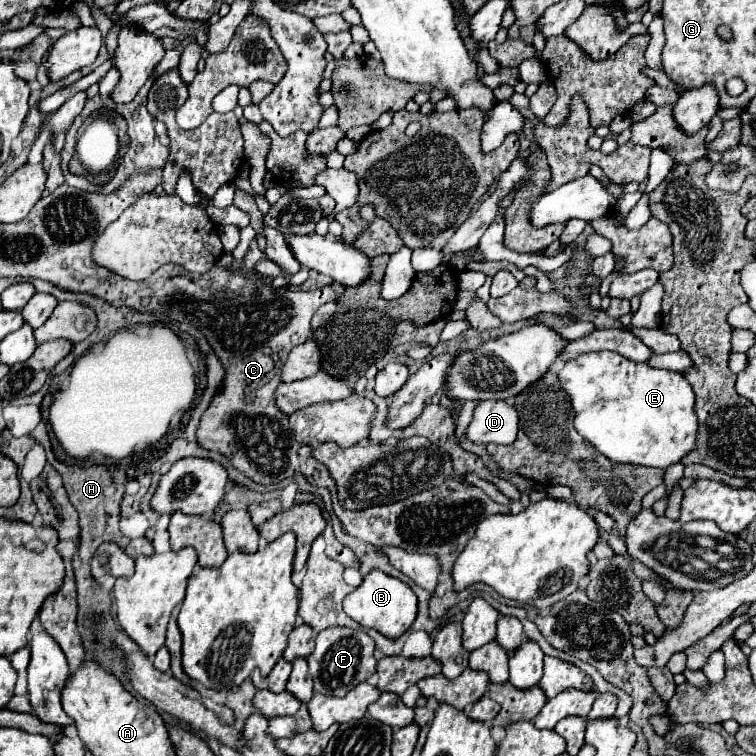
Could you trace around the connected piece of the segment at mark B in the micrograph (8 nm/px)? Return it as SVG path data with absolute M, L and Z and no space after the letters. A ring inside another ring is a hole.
M370 571L364 577L362 585L344 599L346 615L356 619L362 627L372 627L390 639L396 639L406 629L410 629L410 625L416 619L416 605L418 605L418 597L410 589L410 585L406 585L396 577L384 575L382 571Z

